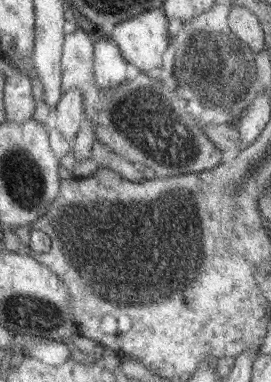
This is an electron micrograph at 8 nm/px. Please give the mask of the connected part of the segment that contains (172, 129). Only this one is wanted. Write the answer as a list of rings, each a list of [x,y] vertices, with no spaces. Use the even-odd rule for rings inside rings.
[[[76,30],[65,34],[65,43],[61,56],[62,94],[74,87],[82,91],[84,112],[89,125],[94,125],[96,140],[106,148],[120,155],[131,163],[139,163],[154,170],[157,177],[169,177],[188,173],[199,173],[218,166],[222,162],[222,151],[204,134],[204,130],[188,112],[187,101],[194,99],[194,90],[178,83],[162,83],[159,79],[151,79],[142,73],[136,80],[126,80],[120,87],[112,90],[100,90],[95,82],[94,50],[92,36],[84,30]]]

